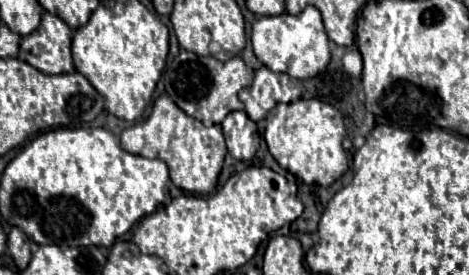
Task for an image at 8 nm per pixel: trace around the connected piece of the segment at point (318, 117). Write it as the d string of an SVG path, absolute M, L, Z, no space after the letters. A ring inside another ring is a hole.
M299 99L293 103L279 103L275 105L267 115L267 129L265 129L265 141L275 157L275 161L301 181L309 185L321 185L329 187L333 181L337 181L347 171L347 155L343 149L343 115L319 101L319 99Z

